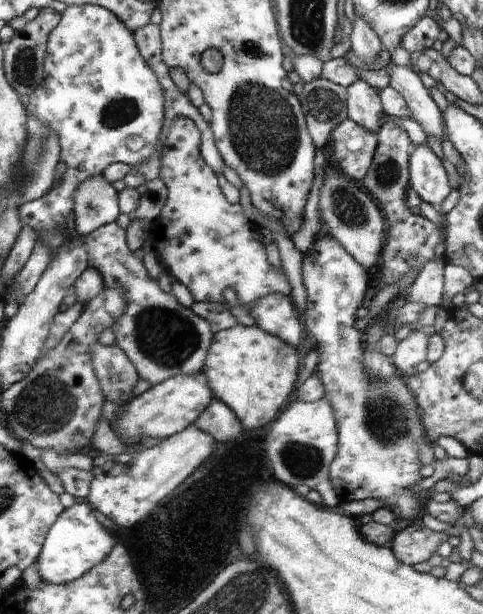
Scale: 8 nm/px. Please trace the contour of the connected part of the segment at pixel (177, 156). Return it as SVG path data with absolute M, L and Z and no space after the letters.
M178 116L178 118L170 124L168 134L165 134L164 148L162 149L159 147L164 154L164 156L162 156L162 166L160 166L160 179L162 179L162 182L166 184L167 199L162 207L162 212L160 213L159 218L154 223L154 229L159 237L154 238L153 252L157 255L162 267L165 268L167 272L171 273L177 282L181 282L182 285L188 288L195 302L217 302L218 304L224 304L224 306L228 308L226 300L222 297L222 292L224 292L226 288L232 288L232 290L236 292L238 300L240 300L240 304L244 304L244 306L250 306L259 298L262 298L267 294L281 293L282 295L286 295L288 297L288 294L291 294L291 284L288 283L284 271L275 271L274 266L271 266L268 263L265 245L262 244L256 236L256 224L246 217L240 203L230 204L230 202L226 200L226 196L222 194L215 172L206 164L206 162L204 162L202 156L200 156L200 148L198 148L198 146L200 146L200 140L200 133L198 132L194 122L192 122L192 120L188 120L188 118L184 118L184 116Z

